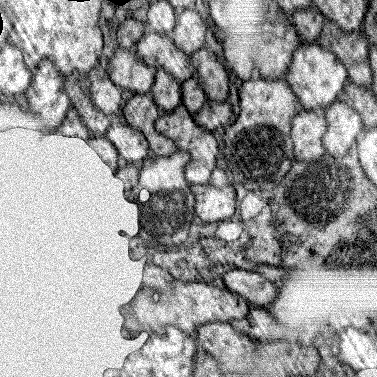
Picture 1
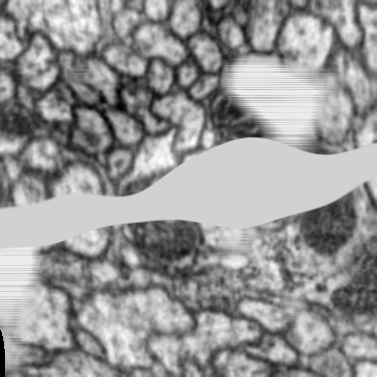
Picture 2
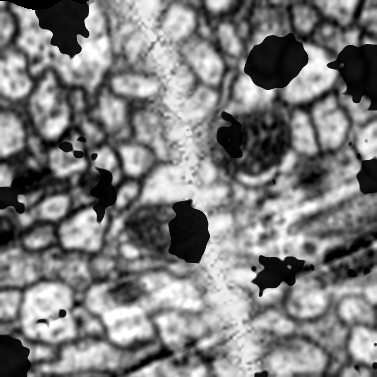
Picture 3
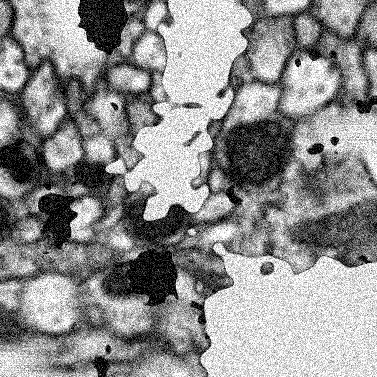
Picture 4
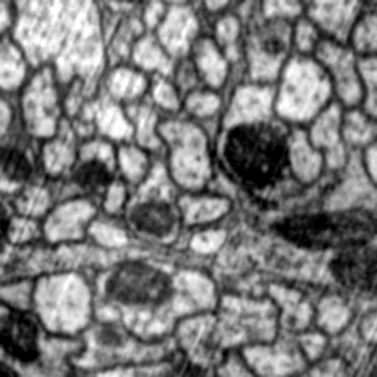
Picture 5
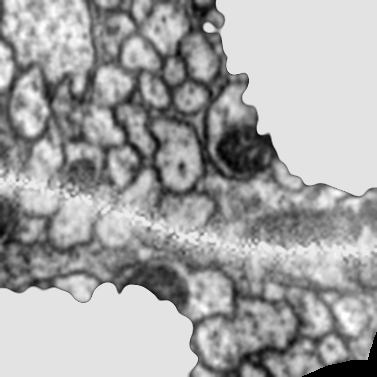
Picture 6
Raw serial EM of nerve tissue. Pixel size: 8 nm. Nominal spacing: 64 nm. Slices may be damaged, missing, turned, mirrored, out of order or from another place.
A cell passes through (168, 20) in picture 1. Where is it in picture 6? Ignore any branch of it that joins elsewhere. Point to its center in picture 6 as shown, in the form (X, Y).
(142, 3)

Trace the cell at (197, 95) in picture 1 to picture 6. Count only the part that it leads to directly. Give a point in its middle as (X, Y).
(174, 74)

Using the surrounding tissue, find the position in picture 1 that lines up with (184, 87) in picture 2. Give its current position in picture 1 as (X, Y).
(189, 109)

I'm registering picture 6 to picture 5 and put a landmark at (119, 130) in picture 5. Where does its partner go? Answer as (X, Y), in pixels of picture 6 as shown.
(108, 128)

